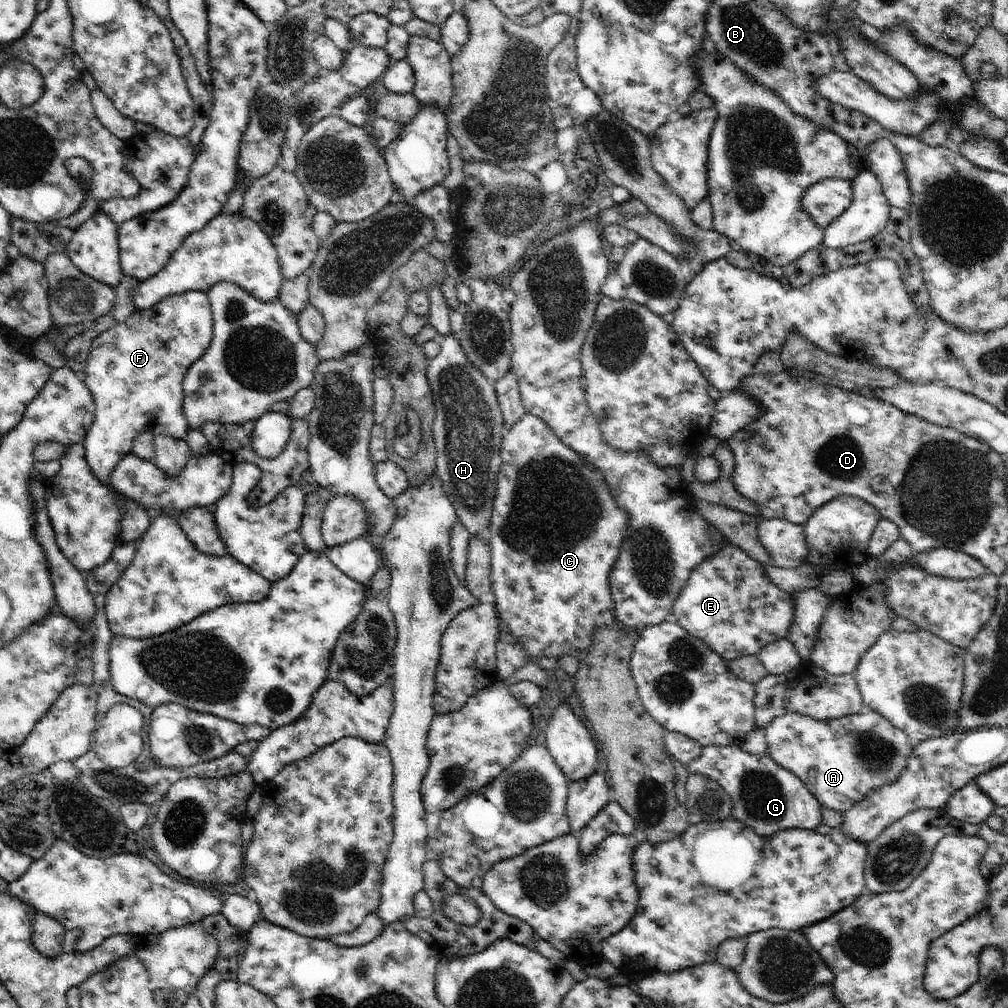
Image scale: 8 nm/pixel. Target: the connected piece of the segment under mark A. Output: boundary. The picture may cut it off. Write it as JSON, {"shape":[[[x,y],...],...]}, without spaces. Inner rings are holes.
{"shape":[[[870,709],[830,720],[786,713],[771,720],[763,729],[767,753],[774,762],[798,776],[822,807],[839,813],[854,806],[873,788],[893,783],[903,771],[915,744],[906,732]]]}

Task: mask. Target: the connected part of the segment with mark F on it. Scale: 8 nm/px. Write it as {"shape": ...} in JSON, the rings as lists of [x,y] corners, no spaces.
{"shape":[[[186,291],[182,294],[177,294],[174,296],[167,296],[162,300],[159,300],[152,308],[146,310],[135,310],[123,323],[109,328],[106,332],[97,336],[91,344],[91,351],[89,356],[89,361],[85,368],[86,379],[85,383],[88,385],[90,392],[92,393],[94,404],[95,404],[95,417],[94,422],[88,429],[86,438],[84,439],[83,445],[85,448],[85,459],[90,467],[90,470],[95,474],[95,477],[107,487],[110,487],[113,492],[117,495],[118,499],[123,499],[126,501],[123,504],[123,511],[121,512],[122,518],[120,519],[119,532],[116,546],[122,546],[128,543],[136,543],[141,536],[147,531],[147,528],[151,525],[153,512],[147,510],[142,504],[137,503],[134,499],[127,497],[125,494],[118,492],[118,489],[111,483],[111,472],[116,468],[116,465],[122,458],[124,458],[128,453],[131,452],[135,436],[140,434],[143,430],[151,430],[153,435],[168,435],[176,437],[177,439],[184,439],[189,430],[189,422],[187,421],[184,409],[183,409],[183,380],[188,372],[188,369],[196,362],[202,355],[208,350],[211,345],[211,340],[213,337],[213,316],[212,316],[212,305],[210,299],[208,298],[206,291]]]}

